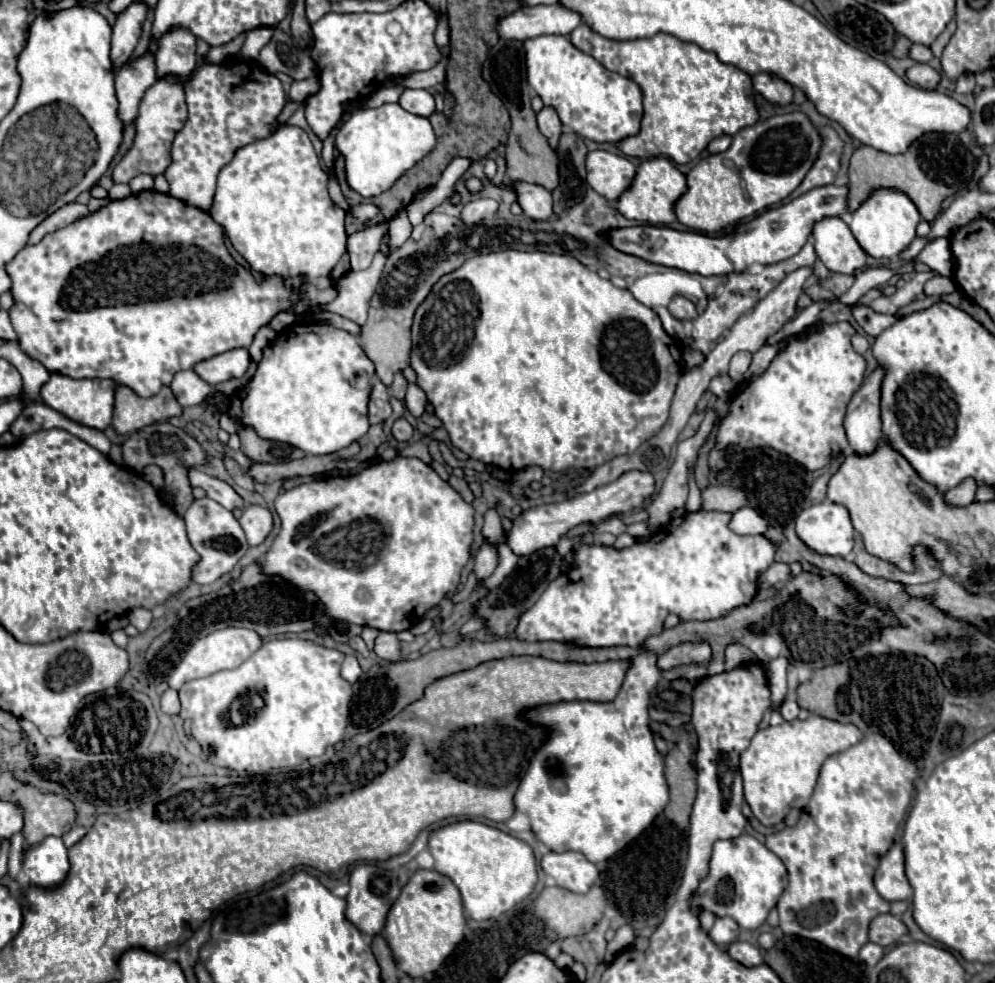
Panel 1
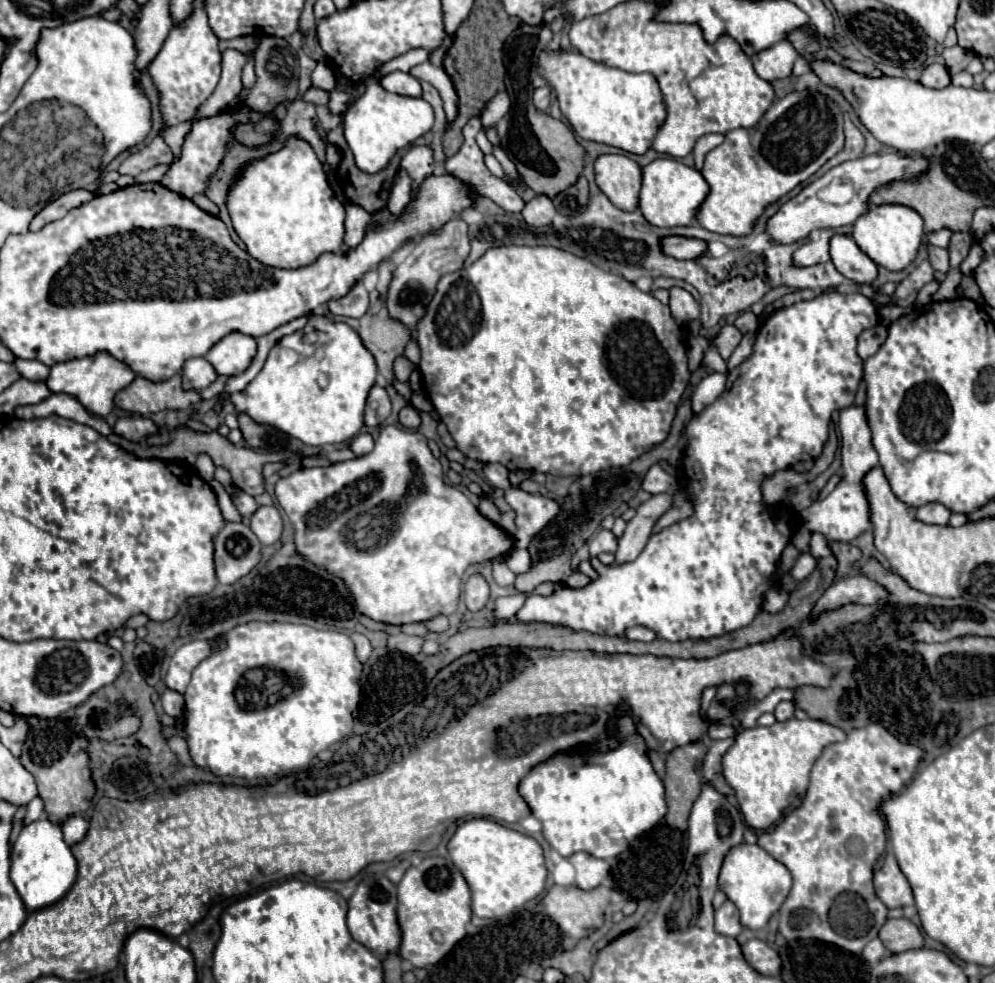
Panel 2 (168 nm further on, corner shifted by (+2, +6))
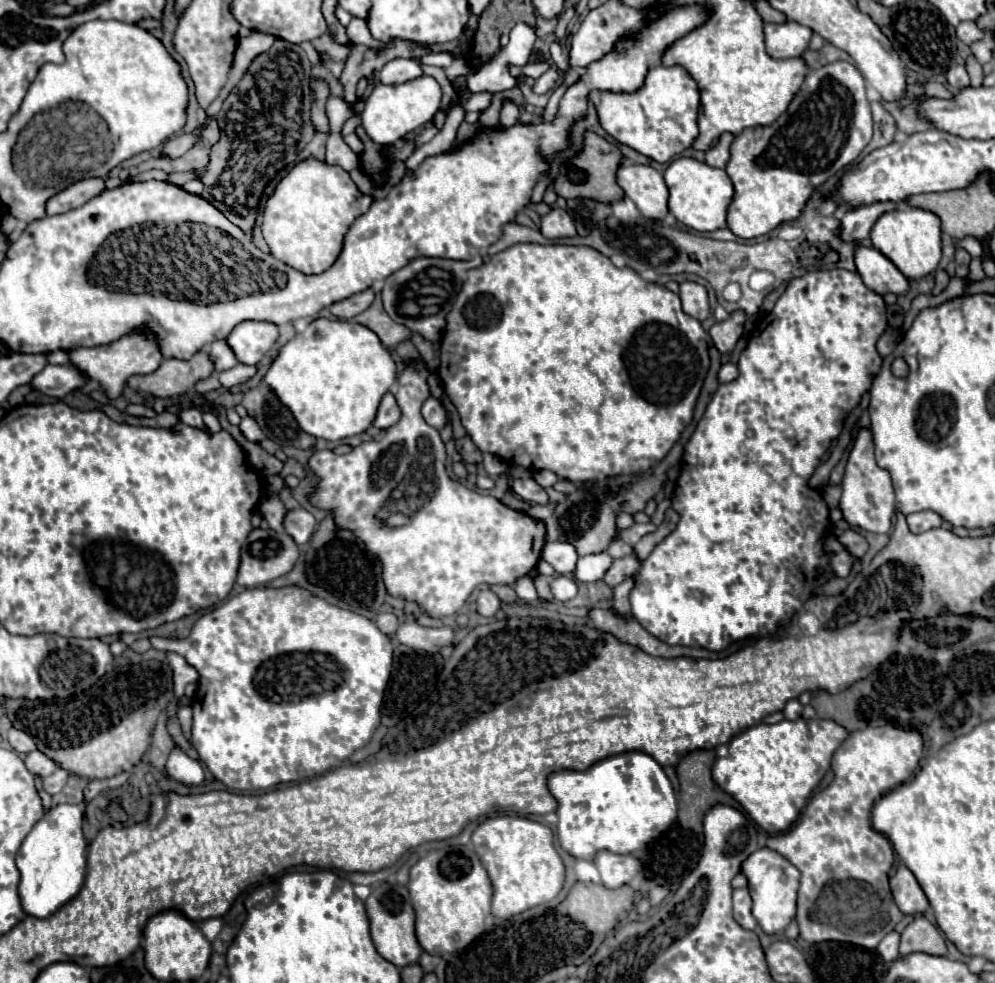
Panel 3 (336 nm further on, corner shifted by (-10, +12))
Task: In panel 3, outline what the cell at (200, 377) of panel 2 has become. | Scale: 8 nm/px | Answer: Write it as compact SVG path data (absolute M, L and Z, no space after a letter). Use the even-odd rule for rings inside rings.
M215 341L211 345L207 345L207 353L215 365L215 371L221 373L221 371L227 371L227 369L233 369L239 361L235 359L233 351L227 347L225 341Z

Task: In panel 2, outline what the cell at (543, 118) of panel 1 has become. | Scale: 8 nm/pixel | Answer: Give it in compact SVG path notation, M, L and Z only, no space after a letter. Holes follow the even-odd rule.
M547 85L535 89L535 93L533 93L533 105L535 105L539 111L547 109L547 107L549 107L549 101L551 101L551 89L549 89Z

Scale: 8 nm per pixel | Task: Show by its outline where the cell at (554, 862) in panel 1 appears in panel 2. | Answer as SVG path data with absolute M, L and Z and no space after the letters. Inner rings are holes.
M575 853L569 857L569 863L575 867L577 871L577 879L575 879L575 885L579 889L595 889L597 885L601 885L603 879L607 879L609 875L609 863L603 861L603 859L597 859L589 853Z

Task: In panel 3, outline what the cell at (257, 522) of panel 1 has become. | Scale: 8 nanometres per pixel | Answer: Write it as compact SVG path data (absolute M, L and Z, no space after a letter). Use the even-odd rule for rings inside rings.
M291 509L283 519L283 529L293 537L295 543L307 543L315 529L315 519L305 509Z

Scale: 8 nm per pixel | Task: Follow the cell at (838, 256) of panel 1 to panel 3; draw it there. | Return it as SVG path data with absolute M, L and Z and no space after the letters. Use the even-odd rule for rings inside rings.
M857 245L855 265L857 265L857 273L861 275L863 283L871 287L873 291L879 291L881 295L885 295L887 291L903 295L909 289L905 275L875 247Z

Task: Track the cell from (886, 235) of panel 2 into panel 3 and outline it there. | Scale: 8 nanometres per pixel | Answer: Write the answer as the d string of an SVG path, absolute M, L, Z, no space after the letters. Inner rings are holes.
M901 207L883 213L871 229L873 247L879 249L895 267L909 279L921 279L931 275L941 261L941 223L931 211L917 207Z

